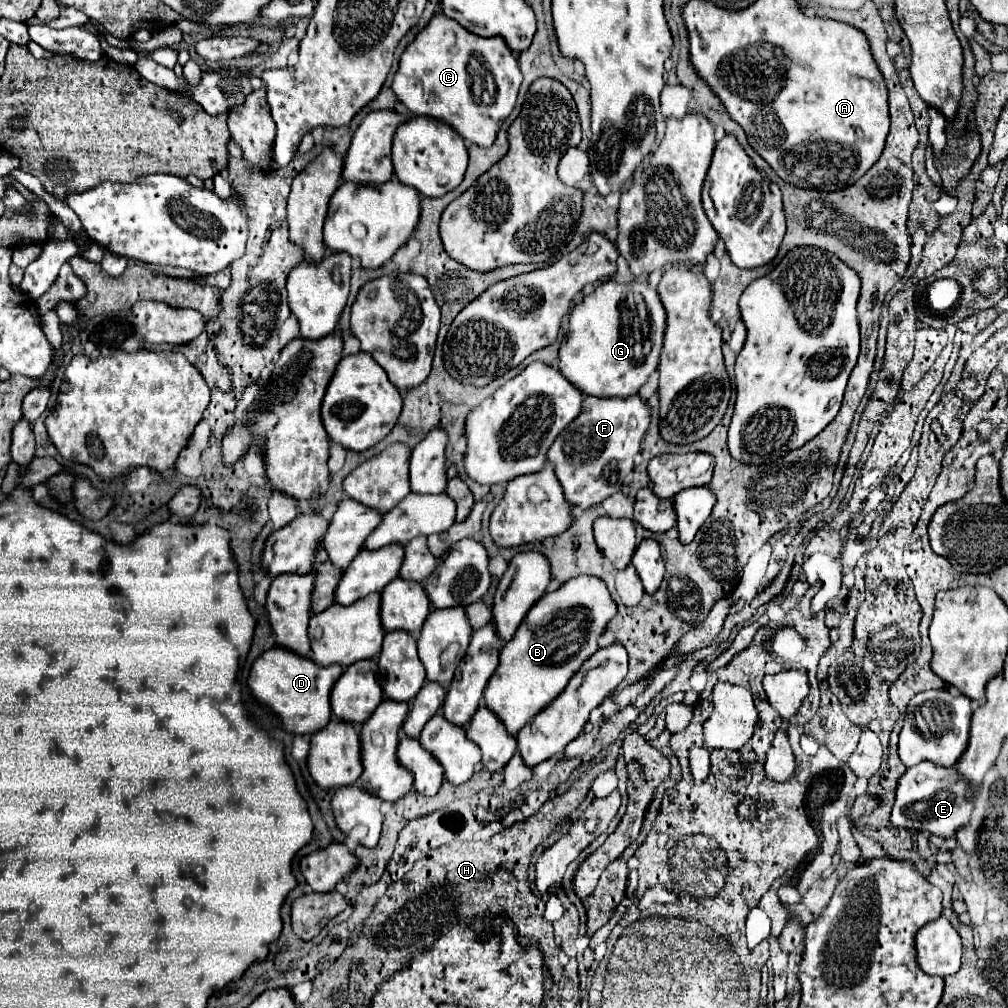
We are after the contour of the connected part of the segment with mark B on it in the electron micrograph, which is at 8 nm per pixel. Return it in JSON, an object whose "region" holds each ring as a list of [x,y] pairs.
{"region":[[[586,576],[562,584],[556,592],[542,596],[526,614],[516,636],[500,650],[500,666],[484,690],[486,706],[516,734],[534,714],[558,696],[578,668],[600,650],[598,638],[616,614],[616,604],[588,602]]]}

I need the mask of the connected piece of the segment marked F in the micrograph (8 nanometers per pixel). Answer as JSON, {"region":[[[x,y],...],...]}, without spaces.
{"region":[[[640,396],[584,398],[578,418],[560,432],[548,450],[548,460],[554,464],[556,478],[570,504],[590,508],[622,488],[624,478],[634,468],[634,456],[640,452],[640,442],[650,426],[650,414],[650,404]]]}

